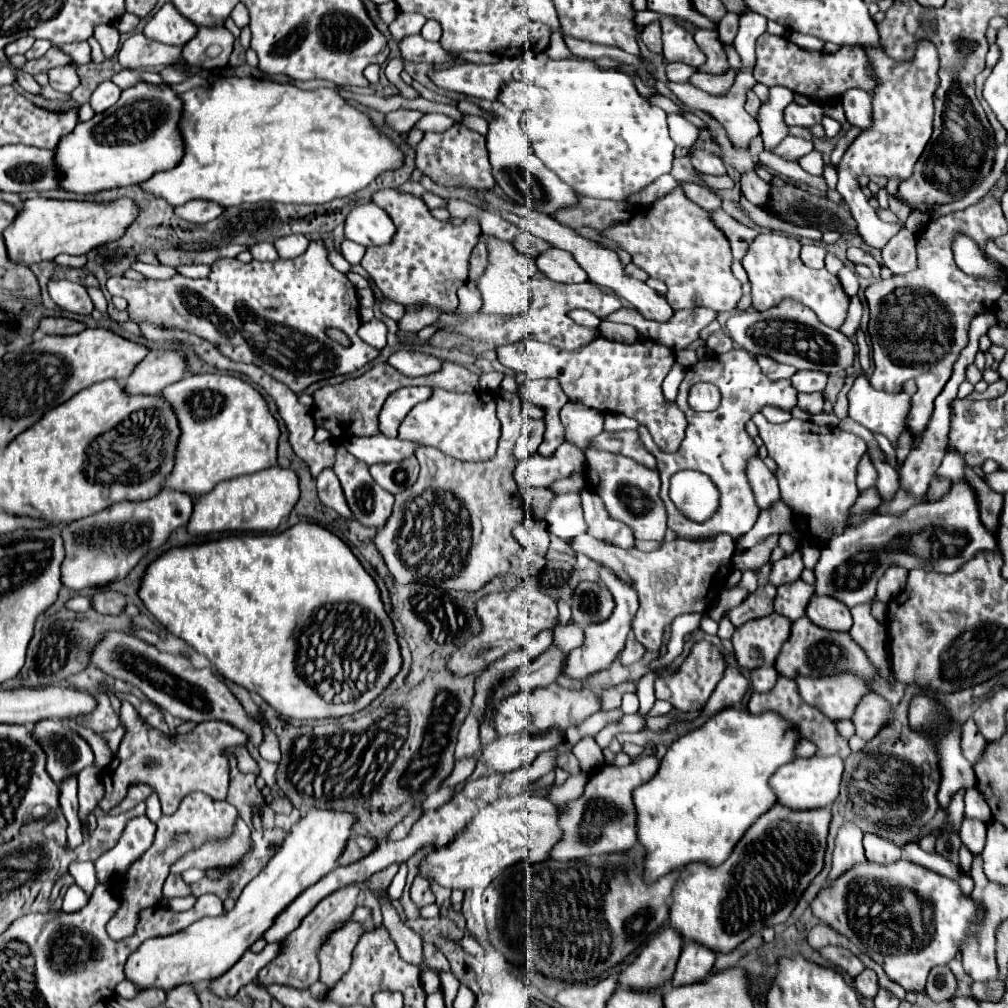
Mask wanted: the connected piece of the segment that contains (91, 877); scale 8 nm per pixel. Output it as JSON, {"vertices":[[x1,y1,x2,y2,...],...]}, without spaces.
{"vertices":[[74,862,70,864,70,874,76,878,76,884,88,894,88,898,92,896,94,888,98,886,98,878,96,878,96,870,92,862]]}

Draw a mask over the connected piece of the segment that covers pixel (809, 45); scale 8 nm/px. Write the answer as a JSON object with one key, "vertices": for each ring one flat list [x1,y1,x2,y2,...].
{"vertices":[[796,32,790,34,790,40,792,40,798,48,808,50,808,52,818,52,818,50,822,50,822,46,824,46,822,40,814,38,814,36,806,36,806,34,796,34]]}

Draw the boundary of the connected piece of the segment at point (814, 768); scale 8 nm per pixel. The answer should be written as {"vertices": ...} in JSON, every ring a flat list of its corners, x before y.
{"vertices":[[796,758,782,768,776,770,770,778,770,788,776,794,776,802,790,808,790,810,814,810,814,808,824,808,834,802,838,796,840,788,840,778,844,770,844,760,842,758]]}

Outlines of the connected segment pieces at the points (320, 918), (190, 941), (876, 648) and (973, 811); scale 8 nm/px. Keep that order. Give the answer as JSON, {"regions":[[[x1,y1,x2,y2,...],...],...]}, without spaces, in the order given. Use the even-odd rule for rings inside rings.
{"regions":[[[348,884,336,892,332,892,330,896,326,896,324,900,320,900,314,910,302,920,302,924,282,942,280,954,260,970,258,980,262,984,288,984,294,988,308,988,318,980,318,950,320,946,328,940,328,936,338,930,340,926,344,926,346,922,350,922,354,908,356,908,356,896,358,896,358,886,356,884]],[[310,808,310,812,292,826,284,844,270,858,264,870,242,890,236,906,230,912,216,918,202,918,182,932,142,942,140,948,130,954,124,966,126,980,130,980,138,990,160,988,168,992,180,984,198,986,222,976,240,960,252,942,256,942,264,930,270,928,282,908,286,908,300,892,336,868,348,838,354,834,356,820,358,818,352,812]],[[870,604,854,606,852,616,854,616,854,624,850,628,850,636,854,636,854,640,858,640,858,644,862,644,862,648,866,648,866,654,870,656,870,660,874,660,874,664,878,664,882,678,892,680,884,626,870,616]],[[972,786,966,792,964,800,966,800,966,818,978,818,984,822,988,822,992,818,992,812,990,812,988,804,984,802,984,796,976,790,976,786]]]}

